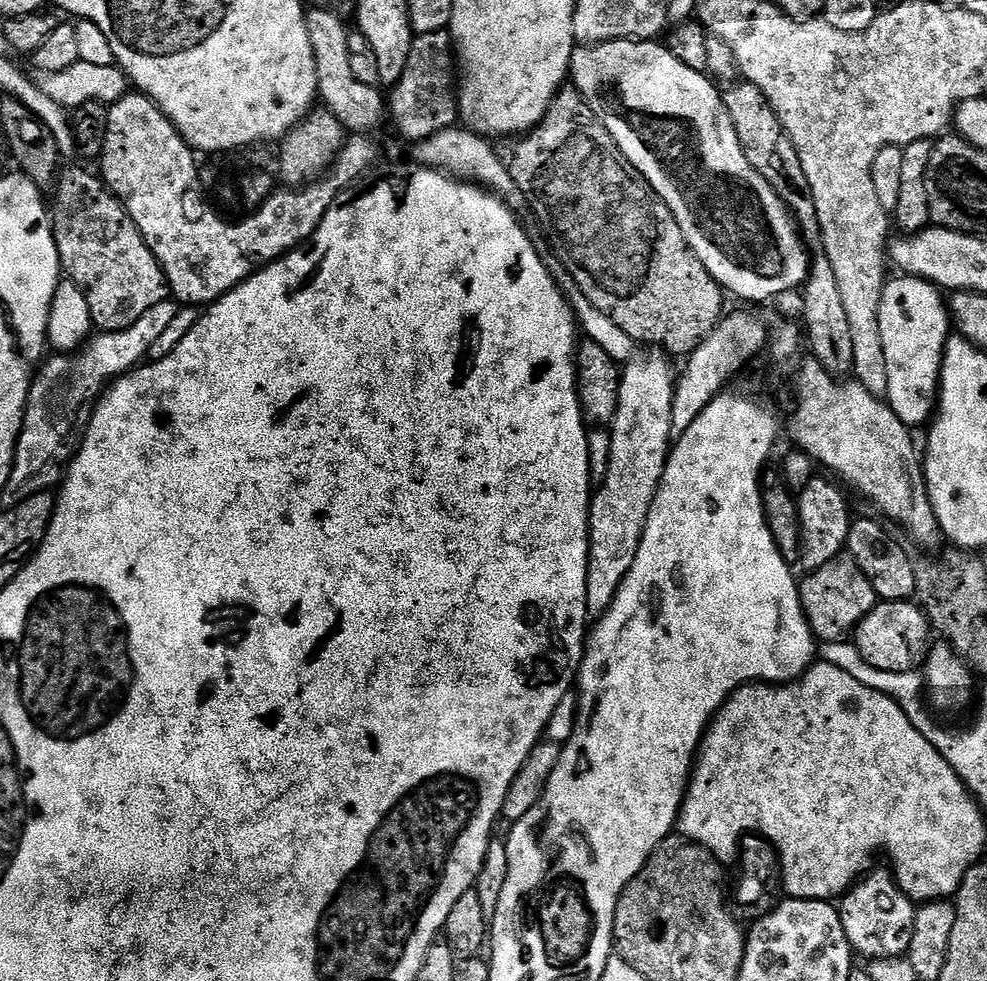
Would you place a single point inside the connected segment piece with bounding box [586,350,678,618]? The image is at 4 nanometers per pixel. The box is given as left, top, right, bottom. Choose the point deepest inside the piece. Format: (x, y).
(641, 432)

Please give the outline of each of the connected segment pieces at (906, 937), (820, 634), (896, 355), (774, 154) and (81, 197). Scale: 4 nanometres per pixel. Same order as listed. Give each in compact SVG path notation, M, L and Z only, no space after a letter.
M869 871L863 878L857 880L839 901L841 904L838 914L842 918L842 930L846 930L846 938L850 942L853 953L860 955L861 952L868 960L904 956L910 946L910 940L914 938L914 918L917 905L900 889L891 871L871 872Z
M846 550L839 556L830 558L826 566L811 569L807 575L805 580L799 581L800 601L813 636L826 644L847 641L878 602L874 586L870 586L870 578L862 574L862 566L858 566L858 562L854 562L854 558Z
M903 274L889 279L884 286L882 306L880 307L880 329L884 337L882 346L888 363L888 391L896 416L909 426L927 425L933 419L940 398L940 368L944 365L944 347L947 346L950 333L950 313L941 289L918 276Z
M736 82L725 87L722 95L746 158L752 163L754 170L758 170L758 174L762 174L762 178L770 182L770 186L778 194L780 201L786 205L788 212L796 221L797 228L800 229L801 236L804 237L804 243L809 249L819 249L822 237L818 210L814 204L814 194L810 190L810 178L806 178L806 170L802 170L802 158L798 158L798 150L794 142L790 142L766 94L762 94L758 86L747 82Z
M67 168L59 173L54 189L56 197L50 200L50 230L58 246L60 267L63 275L82 290L93 325L100 332L121 332L134 326L150 306L169 299L168 280L123 202L106 187L103 179L96 174L91 176L84 168Z

